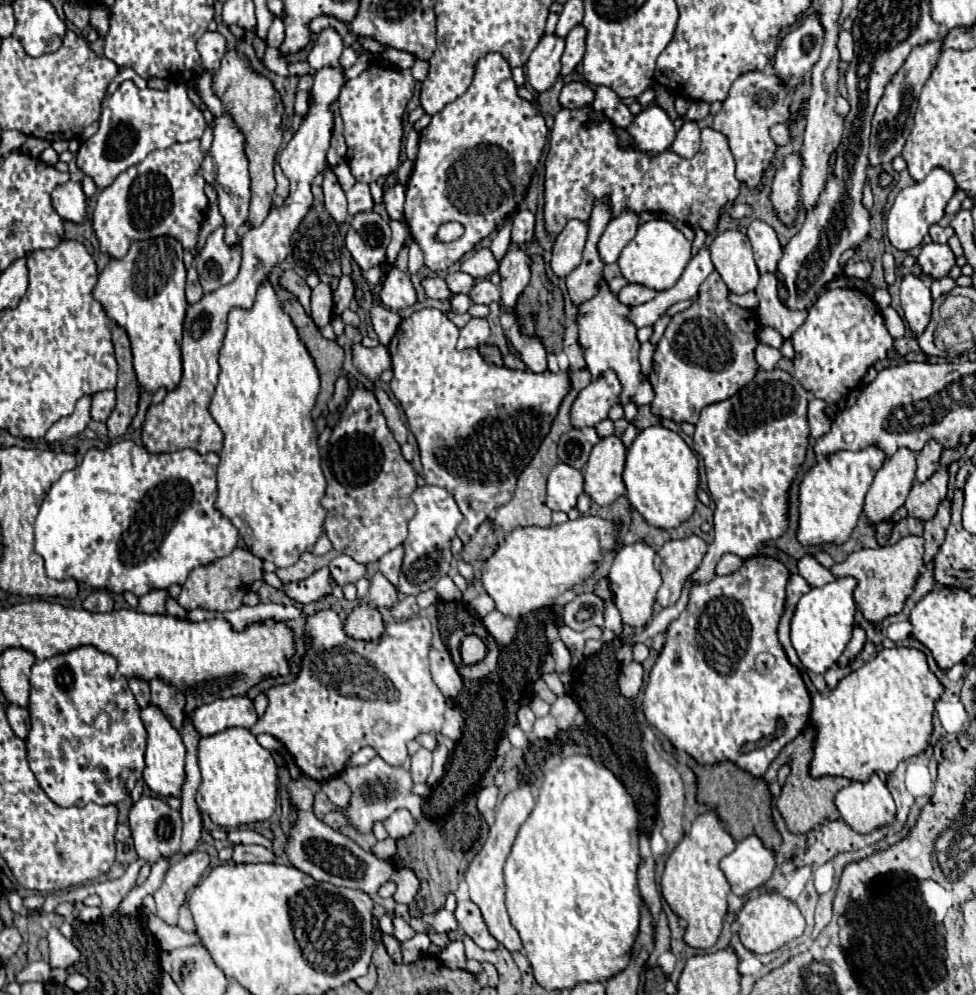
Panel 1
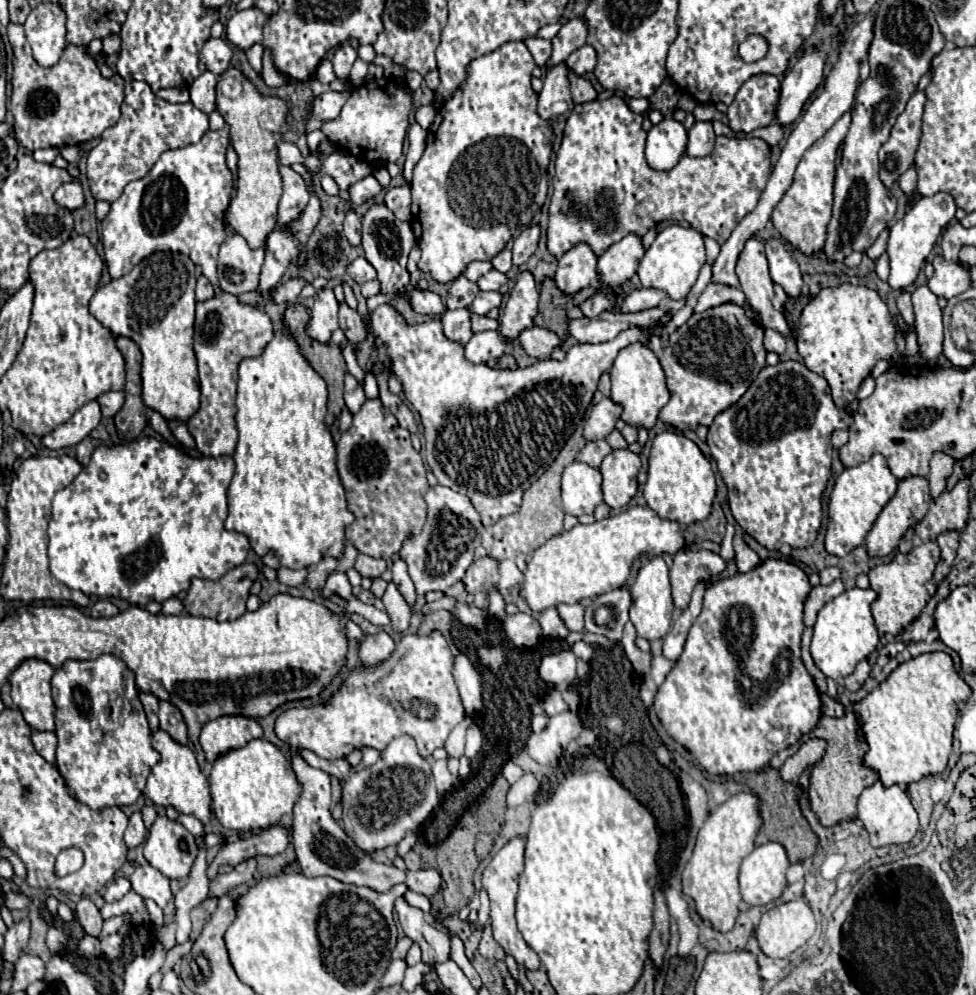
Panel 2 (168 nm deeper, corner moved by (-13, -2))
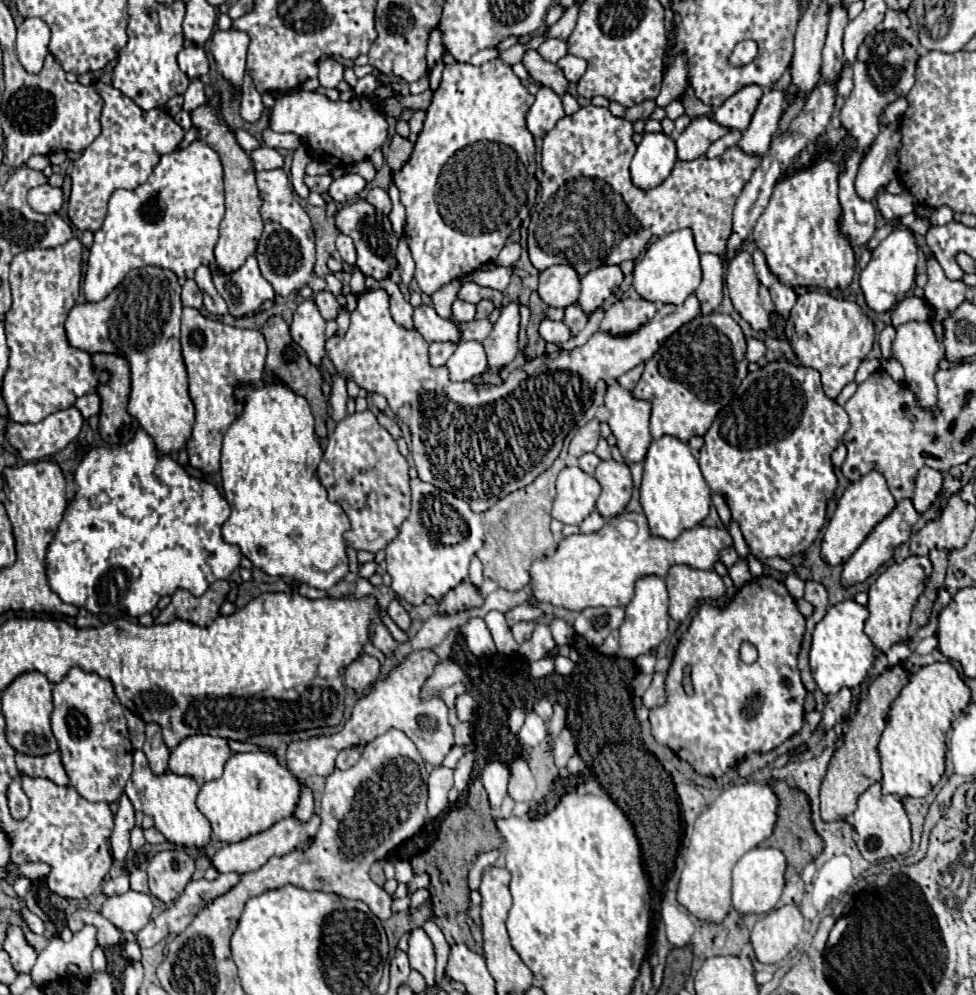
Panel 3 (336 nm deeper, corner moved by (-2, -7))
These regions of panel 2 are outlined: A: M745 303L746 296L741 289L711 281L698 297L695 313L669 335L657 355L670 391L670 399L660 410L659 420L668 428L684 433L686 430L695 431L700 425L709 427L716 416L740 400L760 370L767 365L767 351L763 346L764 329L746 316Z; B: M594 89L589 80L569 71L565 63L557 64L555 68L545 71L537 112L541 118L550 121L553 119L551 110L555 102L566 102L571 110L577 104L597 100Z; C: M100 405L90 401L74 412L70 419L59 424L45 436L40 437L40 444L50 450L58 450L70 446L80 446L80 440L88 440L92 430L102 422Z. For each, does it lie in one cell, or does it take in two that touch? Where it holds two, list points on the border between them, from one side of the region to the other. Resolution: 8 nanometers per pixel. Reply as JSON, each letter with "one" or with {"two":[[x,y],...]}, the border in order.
{"A":{"two":[[742,306],[728,301],[695,313]]},"B":{"two":[[569,71],[566,74],[569,81],[569,92],[571,100],[575,104]]},"C":"one"}

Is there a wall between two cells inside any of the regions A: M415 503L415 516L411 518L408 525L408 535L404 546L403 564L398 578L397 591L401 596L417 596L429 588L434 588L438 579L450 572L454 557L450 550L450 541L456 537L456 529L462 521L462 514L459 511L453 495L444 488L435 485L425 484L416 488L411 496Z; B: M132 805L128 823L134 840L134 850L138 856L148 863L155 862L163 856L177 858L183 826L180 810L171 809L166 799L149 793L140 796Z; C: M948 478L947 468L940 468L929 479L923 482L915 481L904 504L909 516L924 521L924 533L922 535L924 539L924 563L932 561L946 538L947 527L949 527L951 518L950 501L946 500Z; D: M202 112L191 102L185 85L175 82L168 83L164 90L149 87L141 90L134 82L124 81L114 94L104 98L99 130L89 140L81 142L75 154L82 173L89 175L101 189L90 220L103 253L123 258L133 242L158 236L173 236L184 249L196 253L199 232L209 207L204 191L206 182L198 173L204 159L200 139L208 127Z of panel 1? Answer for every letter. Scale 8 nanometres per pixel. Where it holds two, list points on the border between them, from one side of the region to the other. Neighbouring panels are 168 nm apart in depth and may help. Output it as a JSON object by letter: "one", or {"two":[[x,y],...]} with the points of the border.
{"A":"one","B":"one","C":{"two":[[945,500],[943,499],[938,504],[934,514],[924,521]]},"D":{"two":[[199,139],[194,138],[153,149],[140,161],[121,171],[101,189]]}}

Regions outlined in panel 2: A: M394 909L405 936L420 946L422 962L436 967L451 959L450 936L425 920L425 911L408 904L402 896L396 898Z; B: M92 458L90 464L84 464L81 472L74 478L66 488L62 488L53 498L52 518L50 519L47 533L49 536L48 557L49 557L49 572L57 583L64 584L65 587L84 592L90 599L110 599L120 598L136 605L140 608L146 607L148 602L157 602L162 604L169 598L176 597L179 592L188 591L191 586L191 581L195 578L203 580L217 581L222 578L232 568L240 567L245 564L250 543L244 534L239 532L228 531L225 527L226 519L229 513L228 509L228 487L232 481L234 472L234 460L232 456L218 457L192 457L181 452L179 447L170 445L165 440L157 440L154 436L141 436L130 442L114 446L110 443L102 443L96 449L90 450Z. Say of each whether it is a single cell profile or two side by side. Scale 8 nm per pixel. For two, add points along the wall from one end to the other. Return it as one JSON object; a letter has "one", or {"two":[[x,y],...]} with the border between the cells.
{"A":"one","B":"one"}

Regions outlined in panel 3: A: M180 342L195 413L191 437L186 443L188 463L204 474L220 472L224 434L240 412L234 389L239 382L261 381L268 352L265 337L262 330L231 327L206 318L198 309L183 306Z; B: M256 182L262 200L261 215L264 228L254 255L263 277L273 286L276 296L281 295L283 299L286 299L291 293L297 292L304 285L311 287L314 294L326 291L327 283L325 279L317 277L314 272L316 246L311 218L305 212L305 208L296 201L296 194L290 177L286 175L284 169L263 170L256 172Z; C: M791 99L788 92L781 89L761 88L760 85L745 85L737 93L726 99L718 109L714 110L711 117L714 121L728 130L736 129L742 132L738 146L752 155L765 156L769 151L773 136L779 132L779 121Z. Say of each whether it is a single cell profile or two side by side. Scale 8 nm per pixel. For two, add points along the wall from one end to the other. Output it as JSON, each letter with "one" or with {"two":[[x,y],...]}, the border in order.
{"A":"one","B":"one","C":{"two":[[764,88],[749,124],[742,132]]}}

